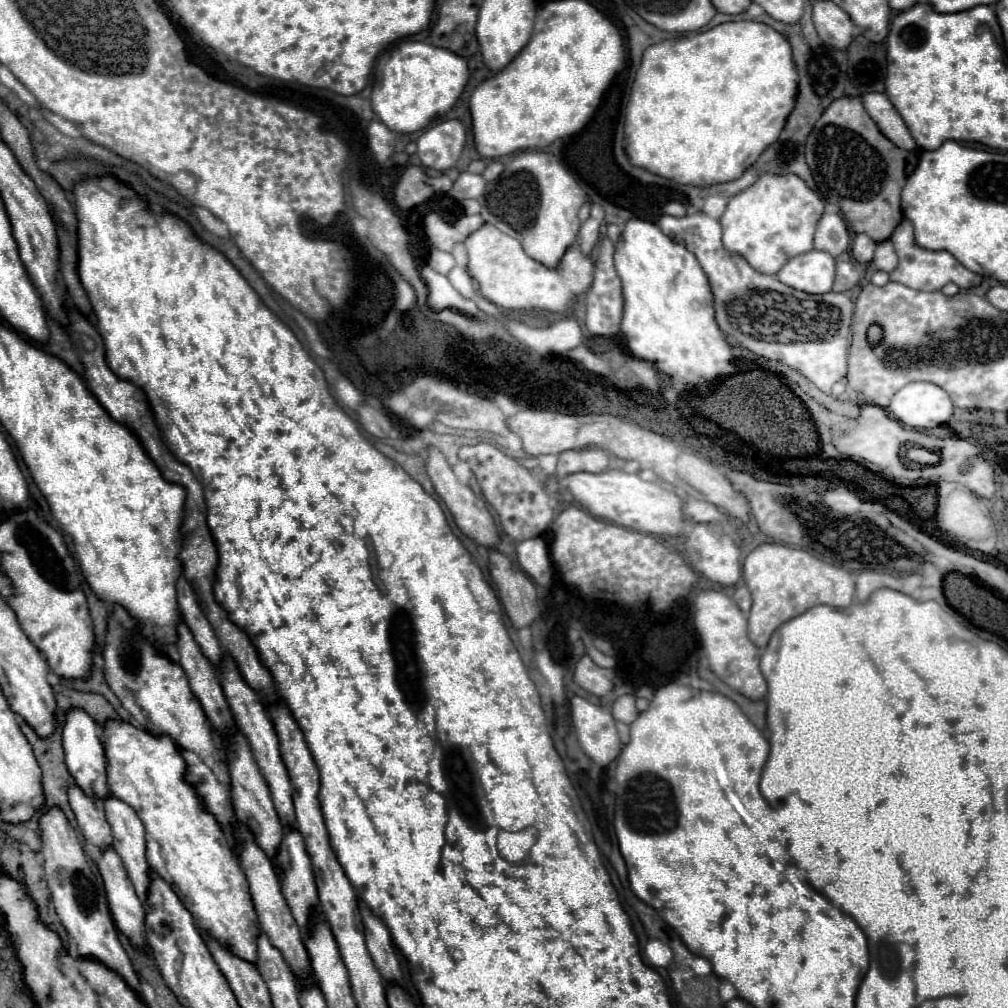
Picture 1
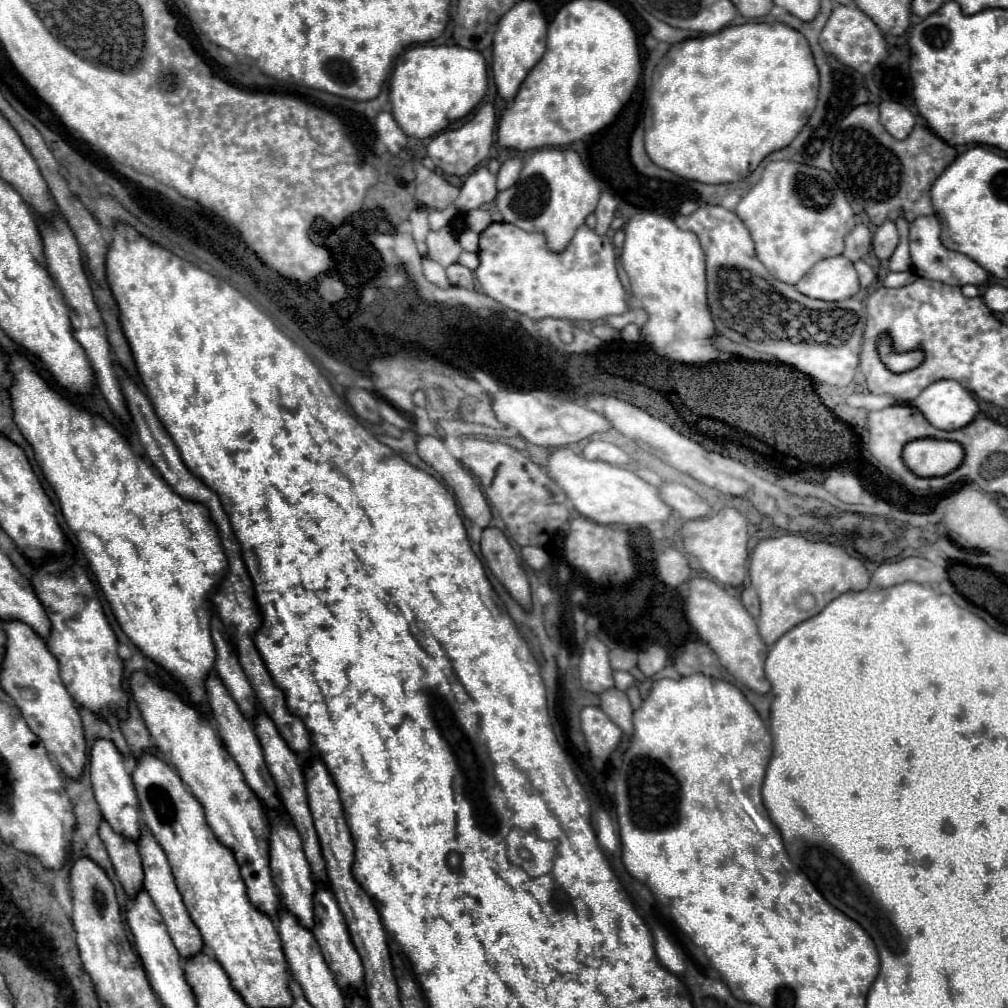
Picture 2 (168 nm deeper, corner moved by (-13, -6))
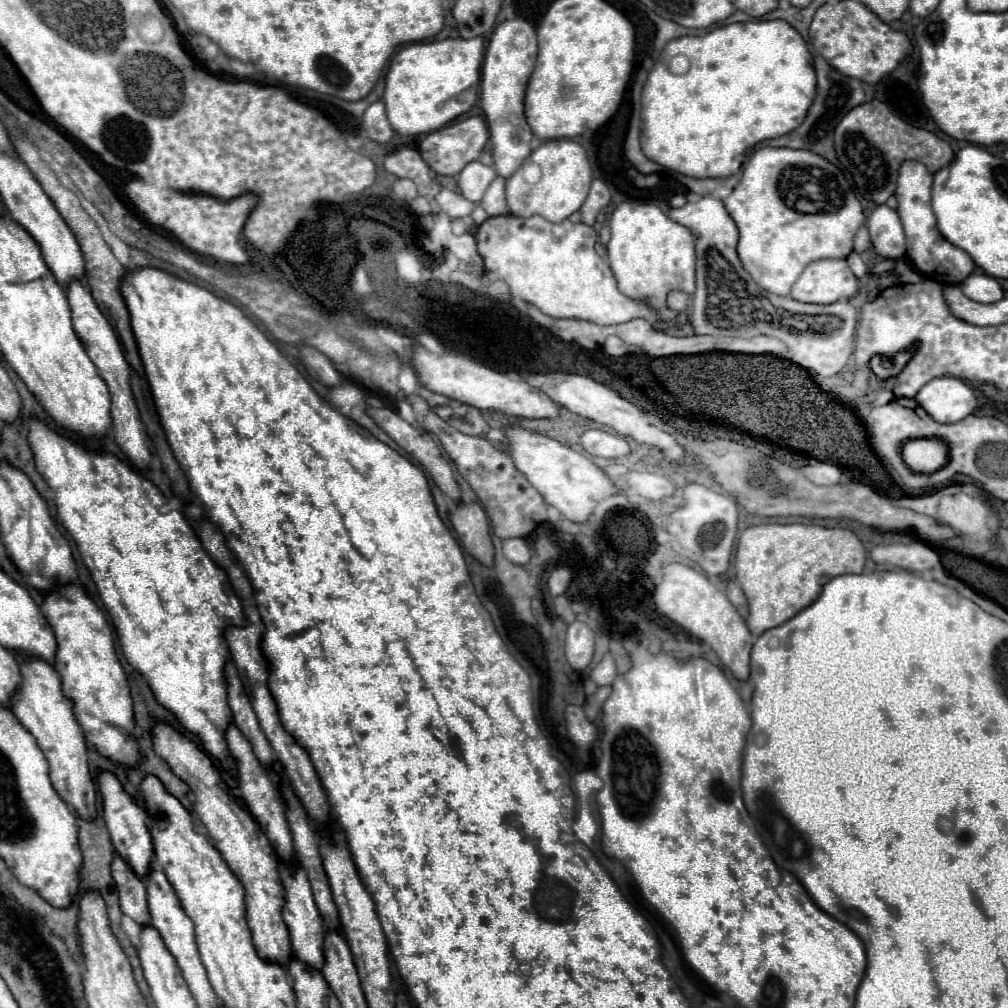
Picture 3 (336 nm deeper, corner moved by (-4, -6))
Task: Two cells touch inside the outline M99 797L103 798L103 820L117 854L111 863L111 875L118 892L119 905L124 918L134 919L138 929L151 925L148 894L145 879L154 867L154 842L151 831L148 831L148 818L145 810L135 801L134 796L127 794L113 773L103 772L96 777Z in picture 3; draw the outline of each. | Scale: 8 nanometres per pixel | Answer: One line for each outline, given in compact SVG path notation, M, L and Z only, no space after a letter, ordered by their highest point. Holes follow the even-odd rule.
M103 772L96 777L98 783L99 797L103 798L103 820L113 846L117 851L117 856L126 861L127 865L134 870L134 874L138 875L139 879L145 880L154 867L154 842L151 831L148 831L148 818L145 810L141 808L135 801L134 796L127 794L113 773Z
M117 855L111 863L111 875L119 892L119 905L124 918L134 919L138 929L151 925L145 880L139 879L126 861Z

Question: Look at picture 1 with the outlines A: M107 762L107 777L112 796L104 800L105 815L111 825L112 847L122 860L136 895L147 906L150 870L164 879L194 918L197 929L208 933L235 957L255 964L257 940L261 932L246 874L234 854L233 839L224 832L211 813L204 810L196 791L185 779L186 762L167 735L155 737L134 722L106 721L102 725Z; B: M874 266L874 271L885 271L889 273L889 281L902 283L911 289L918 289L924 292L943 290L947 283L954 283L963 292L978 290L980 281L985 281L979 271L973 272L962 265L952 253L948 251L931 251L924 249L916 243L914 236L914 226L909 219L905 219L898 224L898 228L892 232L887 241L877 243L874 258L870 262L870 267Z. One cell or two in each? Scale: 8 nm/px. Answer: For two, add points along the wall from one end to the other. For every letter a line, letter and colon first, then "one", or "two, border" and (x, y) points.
A: two, border (112, 796), (123, 800), (141, 820), (144, 827), (146, 860), (151, 869)
B: two, border (889, 238), (898, 259), (897, 265), (889, 273)

